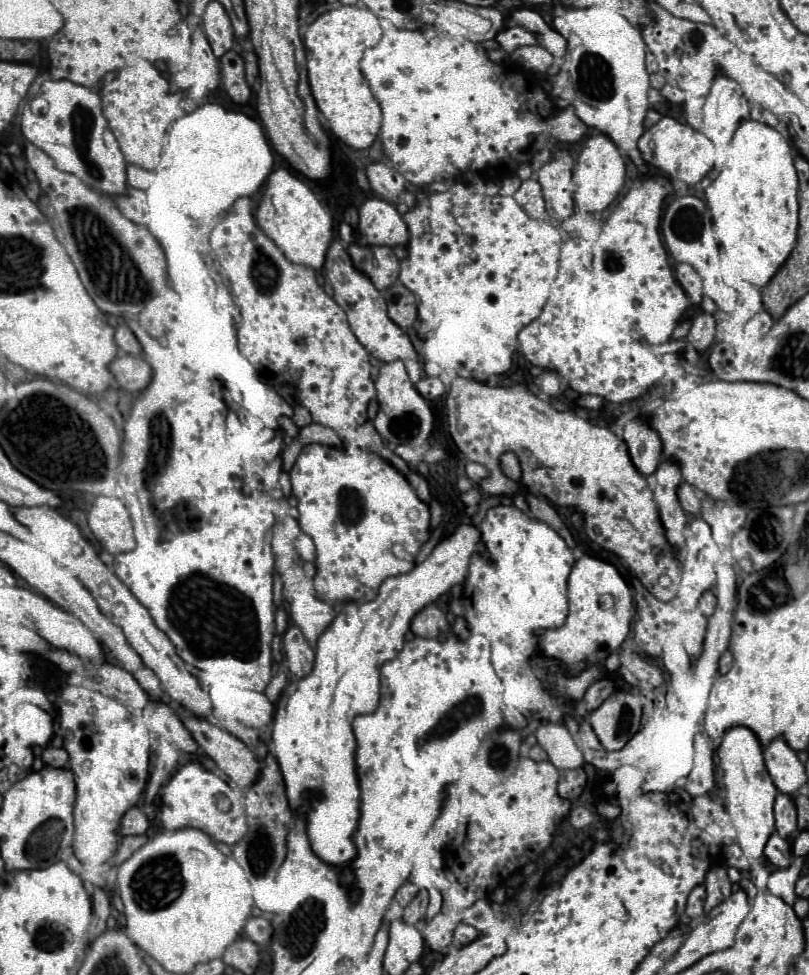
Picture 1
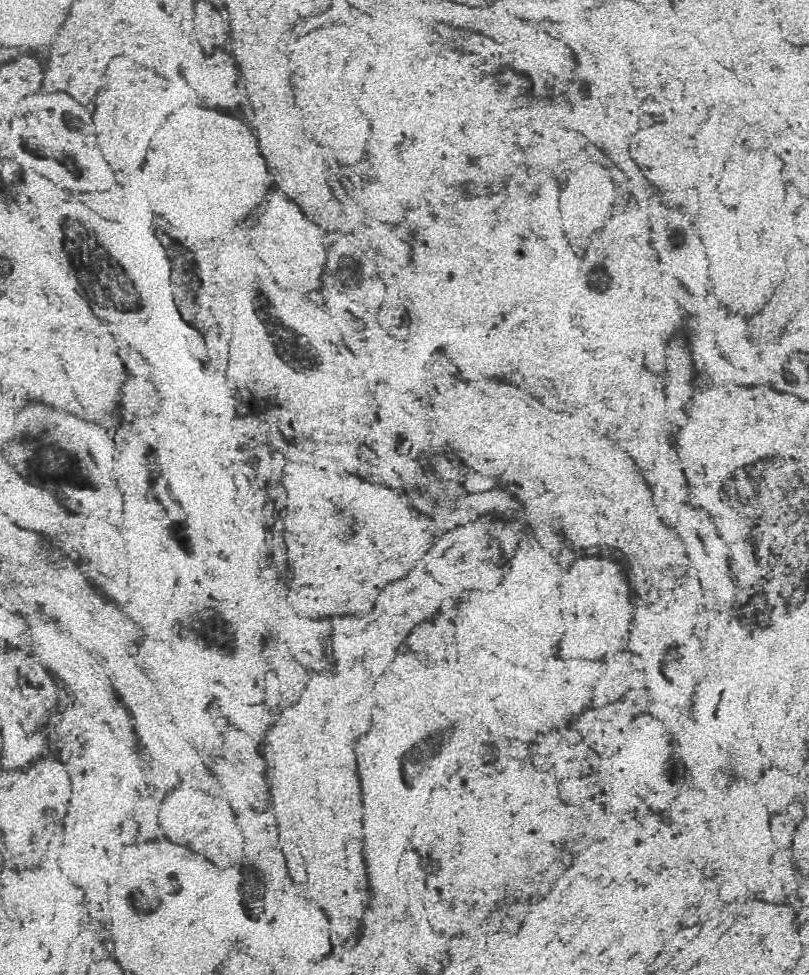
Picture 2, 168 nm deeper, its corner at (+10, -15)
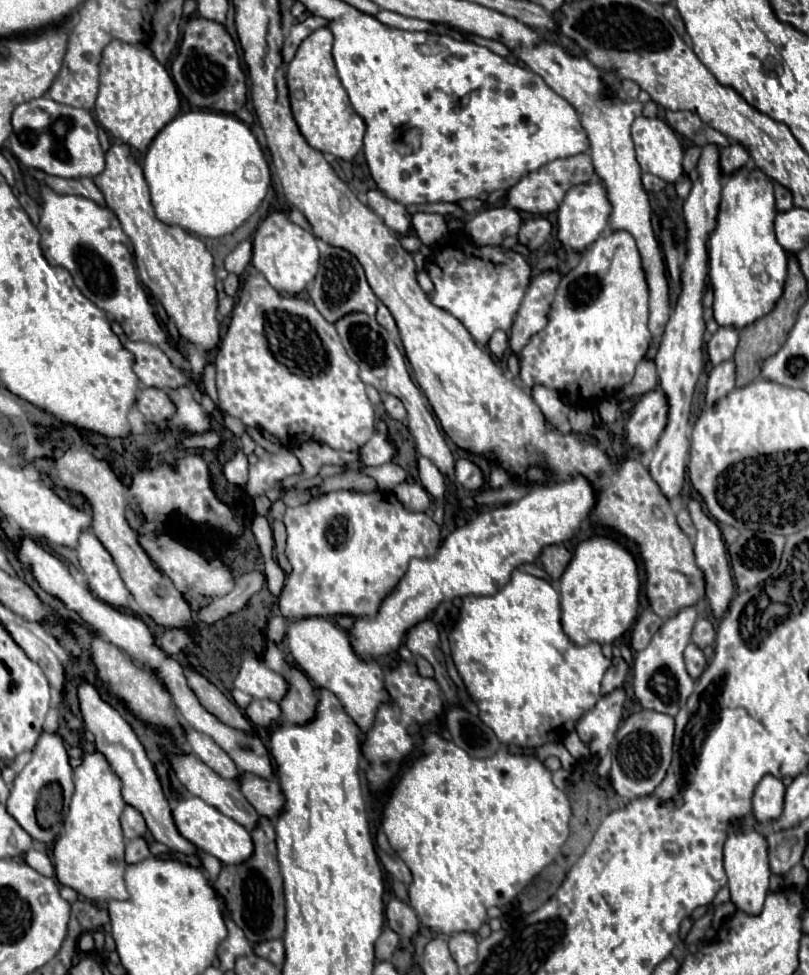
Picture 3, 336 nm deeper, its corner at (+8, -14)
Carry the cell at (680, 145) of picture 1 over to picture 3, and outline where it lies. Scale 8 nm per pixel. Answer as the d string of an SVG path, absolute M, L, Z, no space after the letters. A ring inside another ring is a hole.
M637 117L631 125L631 135L635 141L637 161L645 173L657 175L667 183L677 183L683 179L682 161L684 148L677 133L663 121L663 119L649 119L649 117Z

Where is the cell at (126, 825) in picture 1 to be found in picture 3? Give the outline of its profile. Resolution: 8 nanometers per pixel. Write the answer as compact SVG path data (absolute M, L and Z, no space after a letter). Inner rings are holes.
M127 805L123 809L121 825L123 825L123 835L127 839L135 839L135 837L141 837L141 835L147 833L147 825L145 825L143 815L135 807L131 807L131 805Z

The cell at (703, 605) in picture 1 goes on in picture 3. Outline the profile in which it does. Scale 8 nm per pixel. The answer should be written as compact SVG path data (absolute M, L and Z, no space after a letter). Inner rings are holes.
M705 617L697 619L695 627L693 627L693 643L699 647L699 649L705 649L707 645L713 645L715 643L715 627L711 621L707 621Z

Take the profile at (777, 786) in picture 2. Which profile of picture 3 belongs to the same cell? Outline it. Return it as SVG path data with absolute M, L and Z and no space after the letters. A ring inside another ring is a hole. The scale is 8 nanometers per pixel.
M763 777L753 795L753 817L757 823L771 823L783 811L785 785L777 777Z

